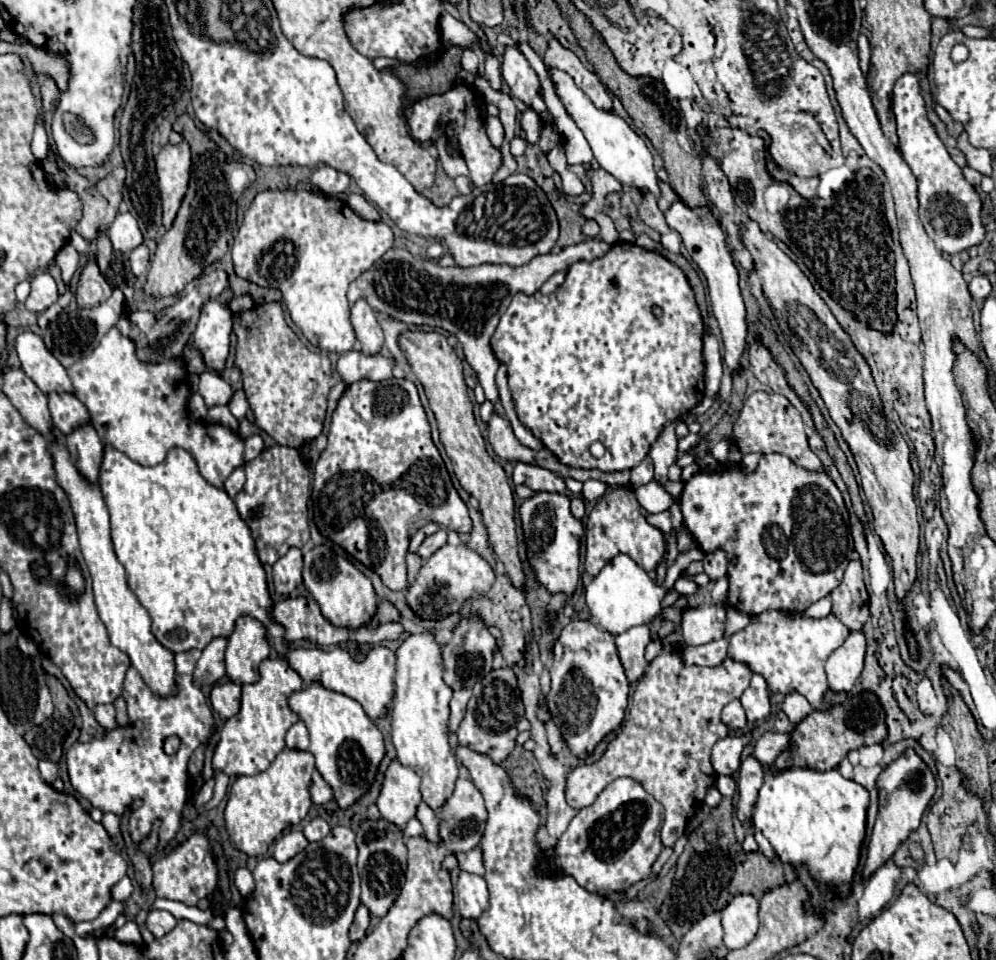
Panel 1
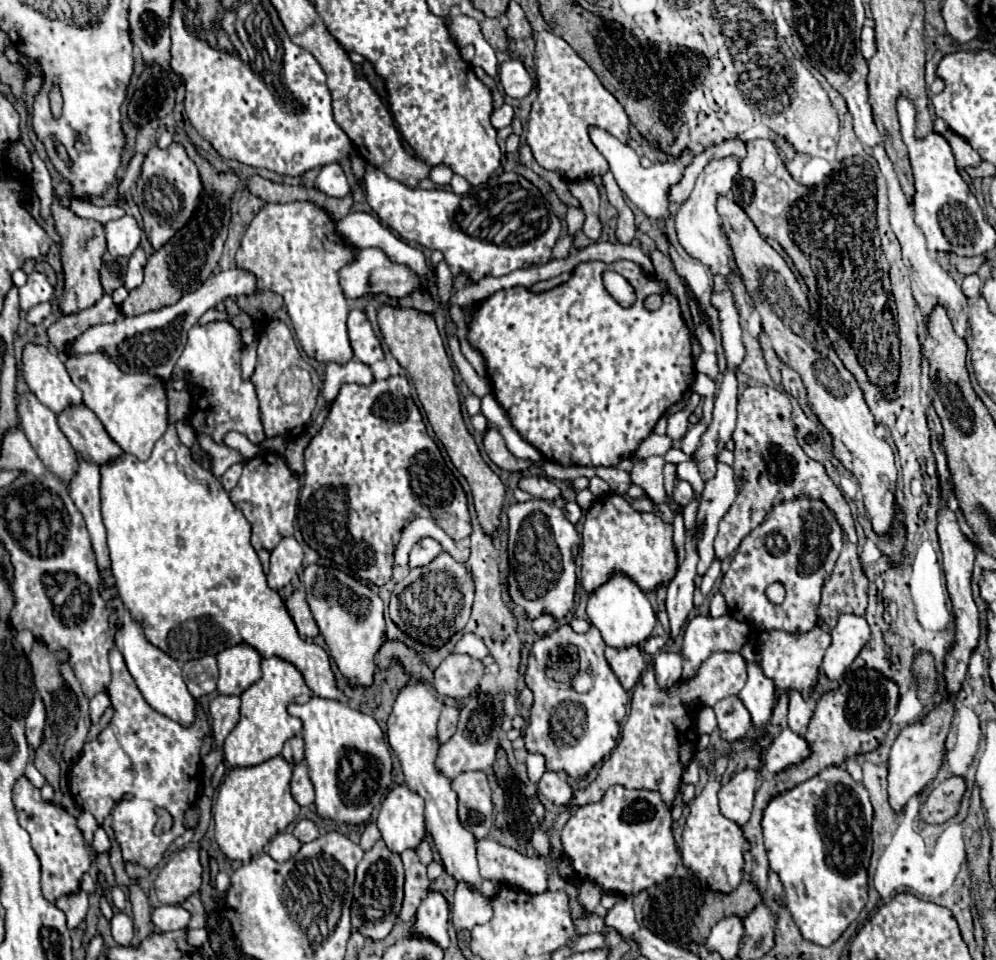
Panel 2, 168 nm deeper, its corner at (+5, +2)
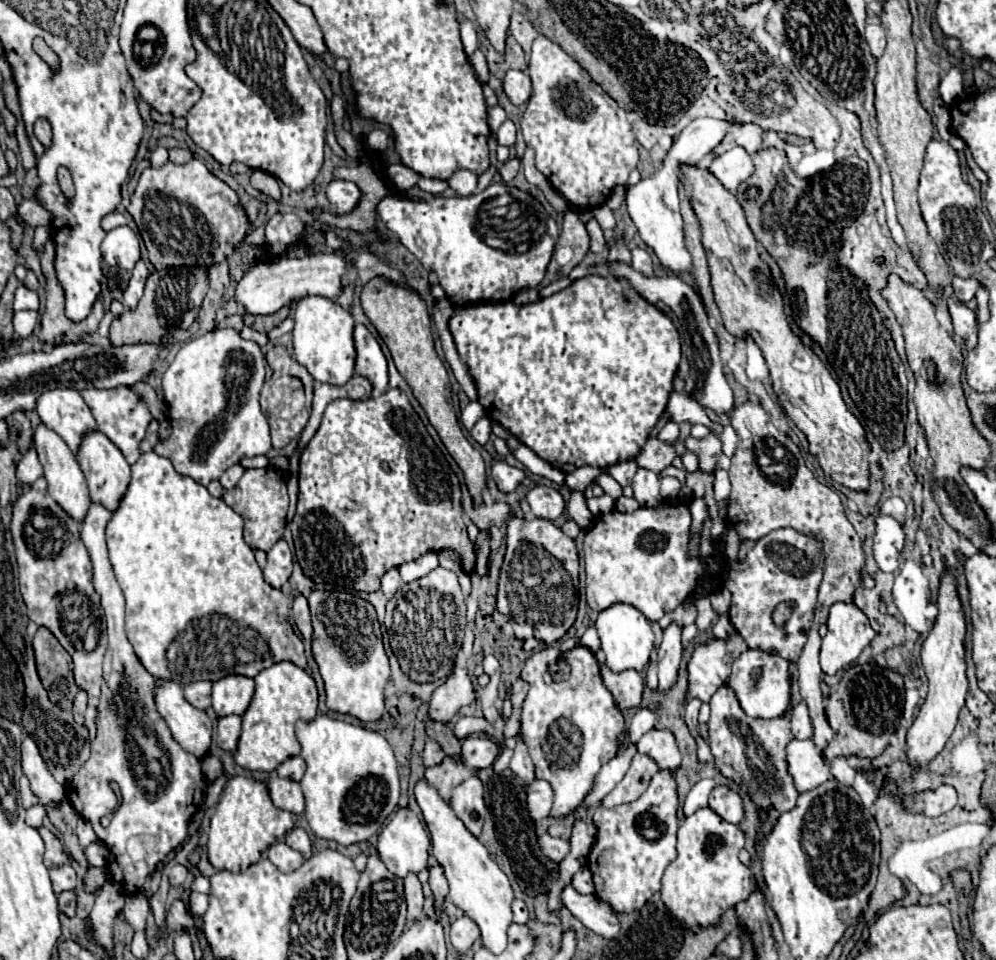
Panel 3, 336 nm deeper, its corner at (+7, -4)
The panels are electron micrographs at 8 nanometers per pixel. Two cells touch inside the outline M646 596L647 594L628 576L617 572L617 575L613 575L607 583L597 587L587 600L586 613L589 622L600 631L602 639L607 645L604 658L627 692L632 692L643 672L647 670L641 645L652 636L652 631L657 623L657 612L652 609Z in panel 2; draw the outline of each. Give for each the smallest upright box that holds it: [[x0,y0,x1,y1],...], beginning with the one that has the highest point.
[[586,572,657,650],[604,646,647,692]]

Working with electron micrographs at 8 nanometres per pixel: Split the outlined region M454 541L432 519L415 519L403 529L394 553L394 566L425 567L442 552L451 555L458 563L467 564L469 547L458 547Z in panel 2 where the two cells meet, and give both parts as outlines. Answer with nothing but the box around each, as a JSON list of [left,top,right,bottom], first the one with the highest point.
[[394,518,469,566],[407,537,443,569]]

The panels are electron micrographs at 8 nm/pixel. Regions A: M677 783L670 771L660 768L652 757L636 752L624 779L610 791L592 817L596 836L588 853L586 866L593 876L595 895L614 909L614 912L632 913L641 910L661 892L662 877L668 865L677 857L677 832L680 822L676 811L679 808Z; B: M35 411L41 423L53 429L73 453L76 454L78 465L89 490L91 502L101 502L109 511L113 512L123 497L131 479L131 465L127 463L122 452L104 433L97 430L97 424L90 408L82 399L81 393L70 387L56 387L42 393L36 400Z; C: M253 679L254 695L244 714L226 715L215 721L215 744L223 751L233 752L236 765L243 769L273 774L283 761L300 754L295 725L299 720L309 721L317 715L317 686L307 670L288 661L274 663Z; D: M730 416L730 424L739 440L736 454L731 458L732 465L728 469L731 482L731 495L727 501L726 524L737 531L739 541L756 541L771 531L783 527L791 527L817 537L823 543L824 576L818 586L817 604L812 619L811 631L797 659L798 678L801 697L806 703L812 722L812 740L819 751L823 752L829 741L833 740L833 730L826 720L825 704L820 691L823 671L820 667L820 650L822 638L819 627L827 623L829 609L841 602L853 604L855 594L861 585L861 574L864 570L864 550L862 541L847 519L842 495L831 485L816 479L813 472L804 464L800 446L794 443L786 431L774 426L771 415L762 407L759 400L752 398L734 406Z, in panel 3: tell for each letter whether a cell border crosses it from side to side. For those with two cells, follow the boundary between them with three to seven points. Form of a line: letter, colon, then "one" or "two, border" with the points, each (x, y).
A: two, border (661, 770), (651, 777), (648, 786), (638, 798), (616, 806), (606, 807), (600, 805)
B: two, border (96, 430), (88, 430), (80, 438), (76, 453)
C: two, border (241, 716), (240, 734), (233, 751)
D: one

